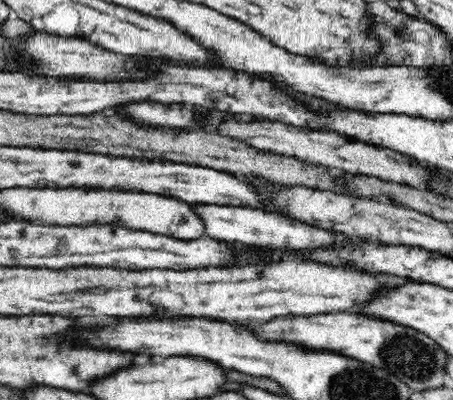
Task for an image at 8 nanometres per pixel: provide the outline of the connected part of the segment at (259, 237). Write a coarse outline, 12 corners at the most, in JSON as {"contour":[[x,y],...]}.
{"contour":[[195,205],[209,237],[305,250],[345,245],[321,230],[263,209]]}

